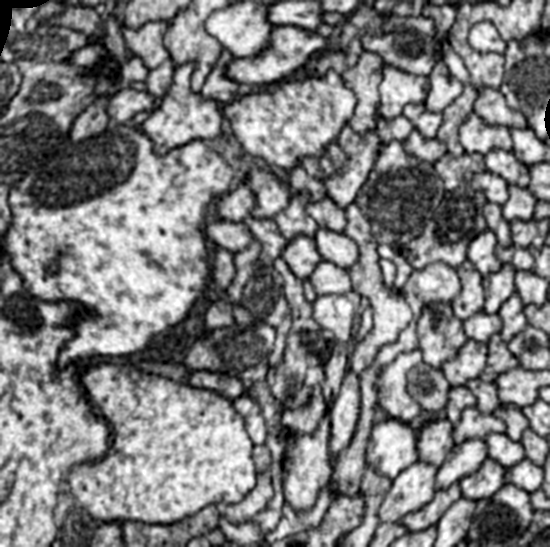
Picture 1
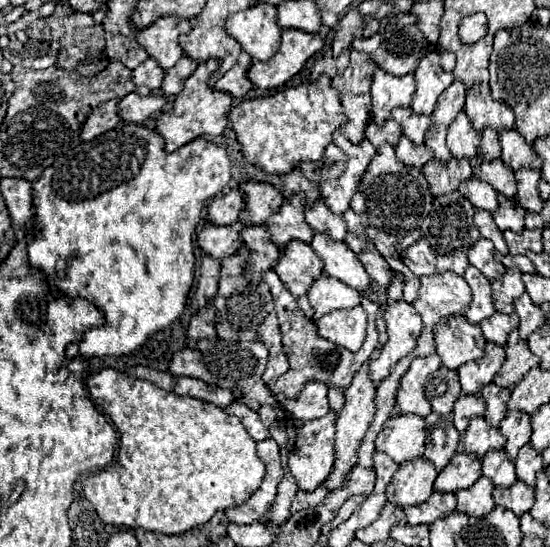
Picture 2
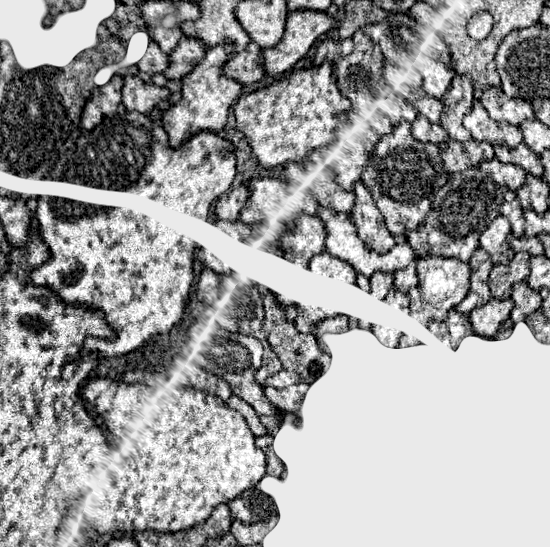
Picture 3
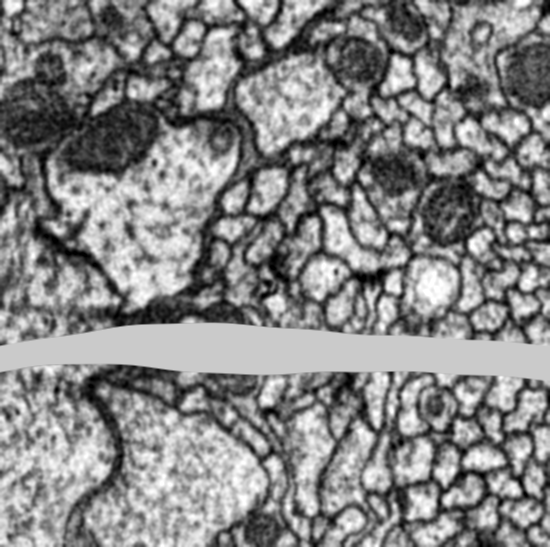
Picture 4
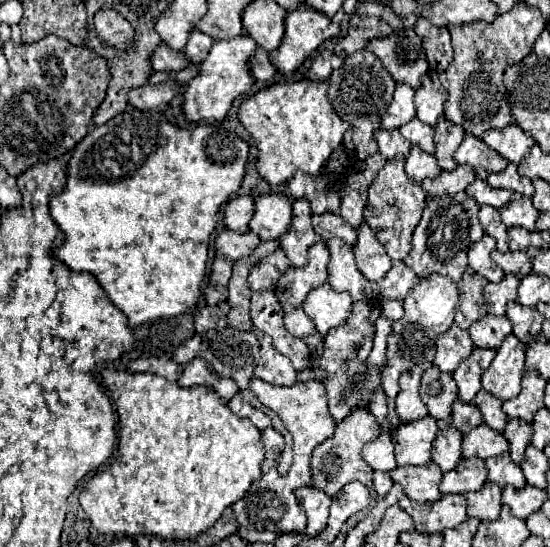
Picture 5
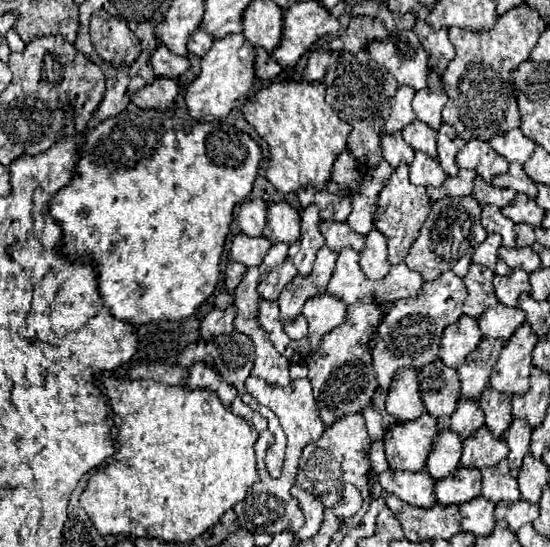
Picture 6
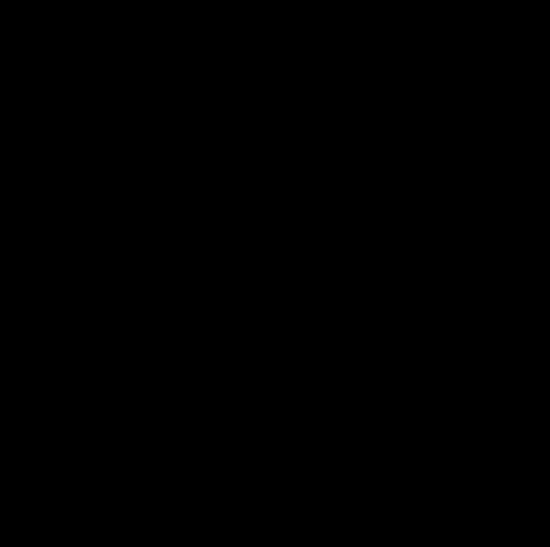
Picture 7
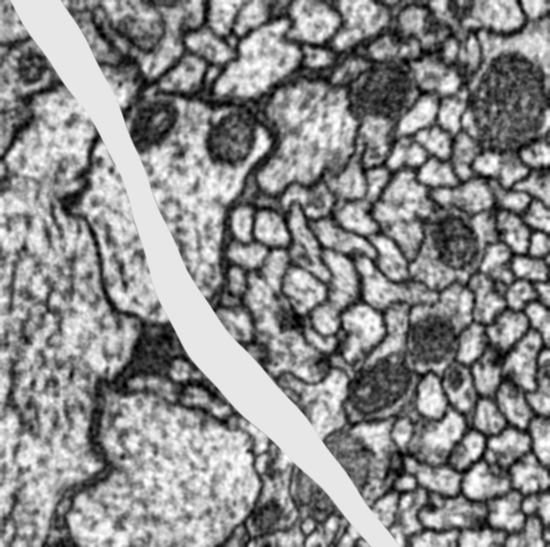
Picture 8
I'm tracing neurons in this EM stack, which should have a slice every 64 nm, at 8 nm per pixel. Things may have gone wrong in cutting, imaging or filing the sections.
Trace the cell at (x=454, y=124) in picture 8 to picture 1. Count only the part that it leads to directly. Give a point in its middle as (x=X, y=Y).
(x=445, y=89)

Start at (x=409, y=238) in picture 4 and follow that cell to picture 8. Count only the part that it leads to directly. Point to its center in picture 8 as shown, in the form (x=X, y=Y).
(x=453, y=255)

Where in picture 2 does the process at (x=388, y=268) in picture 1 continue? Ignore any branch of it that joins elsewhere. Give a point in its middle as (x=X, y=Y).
(x=395, y=289)

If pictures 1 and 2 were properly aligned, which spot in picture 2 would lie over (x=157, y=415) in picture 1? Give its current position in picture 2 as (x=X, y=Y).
(x=154, y=421)

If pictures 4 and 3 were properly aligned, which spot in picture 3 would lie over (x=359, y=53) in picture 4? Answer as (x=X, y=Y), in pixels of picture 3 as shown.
(x=361, y=73)

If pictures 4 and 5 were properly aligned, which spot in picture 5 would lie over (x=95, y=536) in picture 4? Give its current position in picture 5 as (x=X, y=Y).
(x=94, y=517)

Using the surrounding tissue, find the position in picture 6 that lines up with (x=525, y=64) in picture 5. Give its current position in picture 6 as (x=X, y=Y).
(x=526, y=62)

